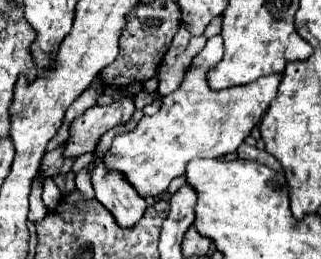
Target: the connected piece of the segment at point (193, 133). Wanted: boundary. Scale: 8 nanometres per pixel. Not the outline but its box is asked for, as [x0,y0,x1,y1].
[105,35,281,197]

